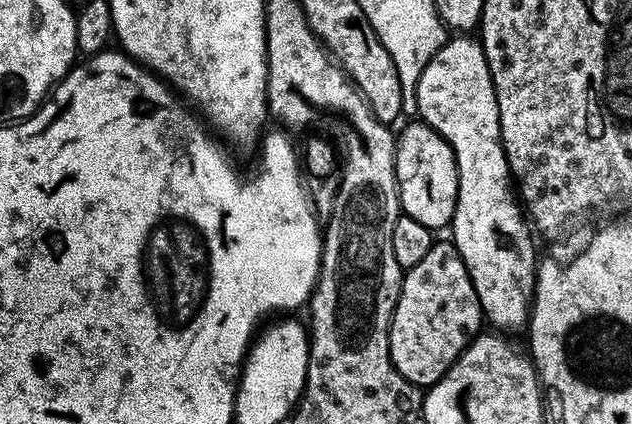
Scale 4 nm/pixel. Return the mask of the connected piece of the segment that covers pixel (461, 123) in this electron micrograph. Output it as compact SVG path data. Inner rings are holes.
M448 37L415 85L415 109L418 117L432 126L455 153L459 187L449 233L461 260L465 260L486 321L492 322L499 332L519 330L522 326L524 329L535 297L535 242L531 239L532 227L513 189L501 140L497 96L478 37Z

